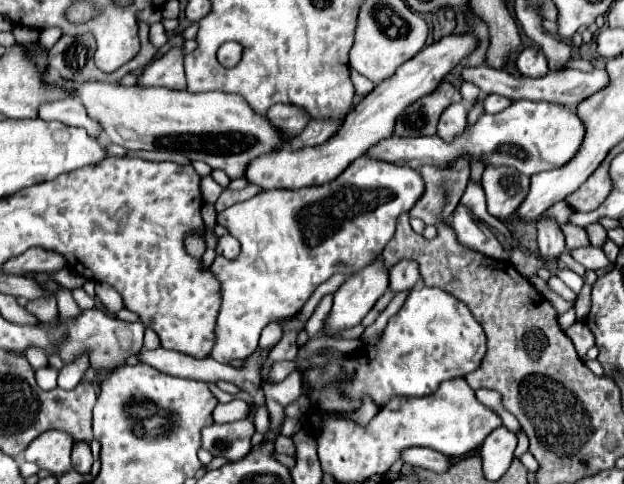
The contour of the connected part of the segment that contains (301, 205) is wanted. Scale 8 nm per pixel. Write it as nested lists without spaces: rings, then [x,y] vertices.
[[[361,156],[351,162],[351,166],[347,166],[339,178],[323,186],[259,192],[257,196],[219,212],[217,224],[225,226],[227,232],[239,240],[241,252],[235,260],[215,258],[211,264],[211,272],[215,274],[221,290],[221,308],[215,324],[215,346],[209,352],[209,358],[221,364],[229,364],[233,358],[247,358],[255,352],[259,334],[269,322],[295,316],[315,288],[327,282],[333,274],[349,276],[381,256],[385,244],[395,232],[397,216],[401,212],[409,212],[421,194],[423,180],[417,170],[407,170],[407,166],[391,166],[389,162],[375,162],[373,158]]]

